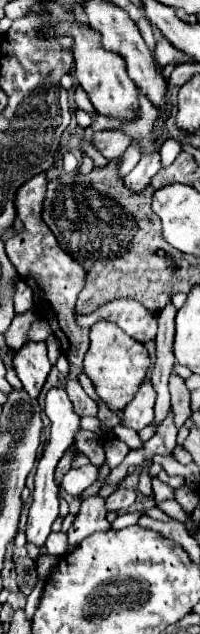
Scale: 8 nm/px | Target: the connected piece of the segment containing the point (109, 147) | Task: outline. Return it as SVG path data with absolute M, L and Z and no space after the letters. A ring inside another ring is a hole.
M113 129L113 131L97 131L93 135L93 145L103 153L105 159L117 159L123 155L123 151L129 147L131 137L123 133L123 129Z

